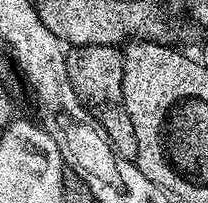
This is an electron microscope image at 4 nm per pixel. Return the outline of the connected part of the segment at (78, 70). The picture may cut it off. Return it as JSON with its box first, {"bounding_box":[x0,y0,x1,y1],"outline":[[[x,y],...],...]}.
{"bounding_box":[66,45,137,161],"outline":[[[87,45],[73,48],[66,59],[68,77],[71,79],[76,97],[91,117],[103,127],[115,153],[134,161],[137,157],[137,139],[136,132],[132,129],[132,120],[124,105],[124,92],[121,88],[121,50],[114,45]]]}

